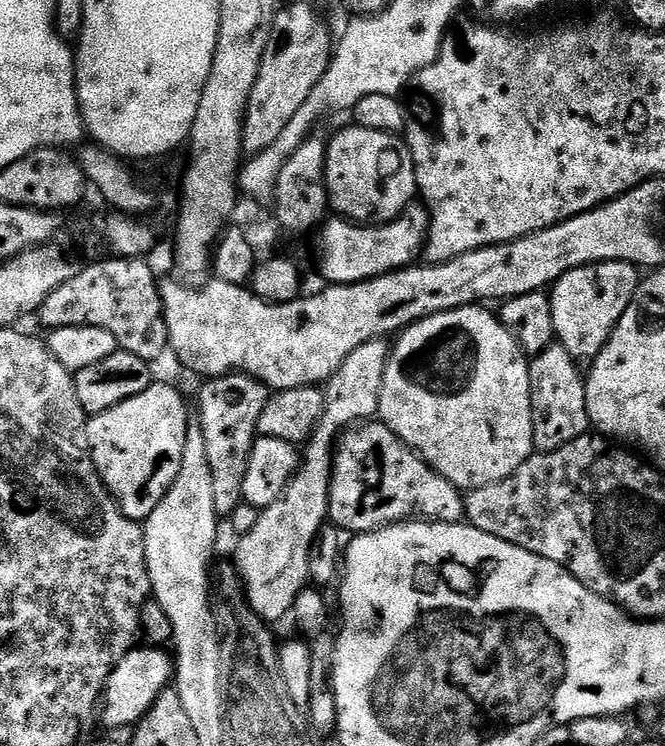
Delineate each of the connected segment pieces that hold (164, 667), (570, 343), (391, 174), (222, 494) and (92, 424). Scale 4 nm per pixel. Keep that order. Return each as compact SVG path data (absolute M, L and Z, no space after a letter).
M137 646L127 652L110 674L108 685L102 697L102 720L108 728L128 728L140 723L152 708L152 703L160 697L165 688L174 680L174 660L164 653L160 646Z
M603 260L601 264L587 264L562 274L562 278L550 288L552 309L554 310L554 330L558 343L577 362L595 360L597 354L606 346L608 339L612 337L612 331L618 326L622 314L626 314L626 310L637 299L641 279L641 269L637 265L627 264L625 260Z
M349 126L342 129L333 140L329 139L327 145L324 184L328 187L328 203L333 213L353 222L367 222L369 225L387 224L413 203L418 192L416 171L412 152L399 135Z
M243 374L214 376L201 384L204 385L200 388L198 419L214 481L214 510L217 517L228 518L244 498L242 482L246 482L250 450L254 450L254 442L258 439L258 418L262 418L262 410L266 410L270 390L261 380Z
M153 382L142 394L134 394L134 398L126 398L126 402L87 421L86 447L102 482L120 503L126 518L147 520L174 486L174 478L182 470L189 419L183 394L172 384Z

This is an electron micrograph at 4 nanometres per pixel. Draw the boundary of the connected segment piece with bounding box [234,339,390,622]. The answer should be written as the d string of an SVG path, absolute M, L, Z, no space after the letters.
M387 339L383 340L371 340L366 342L366 346L358 346L358 350L354 350L354 354L350 354L350 358L346 358L346 362L342 362L342 366L338 366L338 370L333 376L326 382L326 391L324 392L324 413L322 418L318 422L318 426L312 431L311 440L307 441L302 448L302 459L299 468L297 468L295 474L292 476L292 480L286 486L286 490L280 496L279 500L276 500L271 504L269 508L263 509L258 518L258 523L255 524L254 530L250 530L250 534L239 537L235 542L236 544L236 557L234 557L234 563L236 565L236 571L239 572L242 581L242 587L246 597L246 602L251 606L252 610L265 621L273 622L272 620L280 620L283 616L287 617L291 613L294 606L294 598L298 598L298 594L309 583L308 579L308 567L310 566L310 546L314 542L314 538L318 534L318 530L323 528L328 520L328 503L330 502L330 486L332 485L332 458L334 455L334 445L339 441L342 433L349 426L355 425L357 422L368 422L373 419L380 411L380 395L382 394L382 378L384 377L384 367L388 364L388 353L390 351L390 344Z

